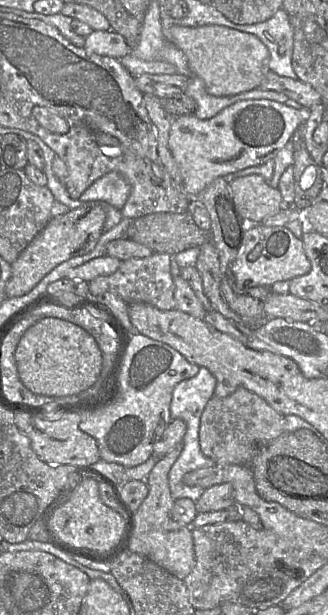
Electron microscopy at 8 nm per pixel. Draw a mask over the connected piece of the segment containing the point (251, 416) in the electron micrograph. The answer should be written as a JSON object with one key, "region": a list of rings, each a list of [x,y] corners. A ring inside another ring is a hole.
{"region":[[[244,387],[230,395],[211,397],[200,419],[199,444],[201,452],[214,461],[215,466],[186,473],[182,482],[203,489],[223,484],[223,467],[247,465],[258,450],[285,432],[284,416],[276,412],[264,399]]]}

